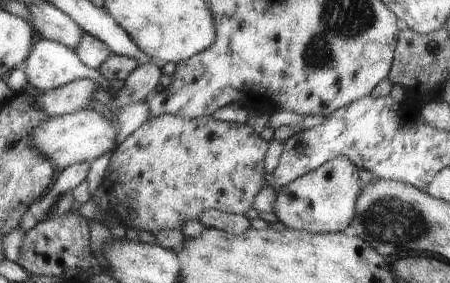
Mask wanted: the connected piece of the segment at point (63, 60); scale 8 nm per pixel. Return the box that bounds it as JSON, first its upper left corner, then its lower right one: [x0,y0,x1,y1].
[23,38,104,91]

